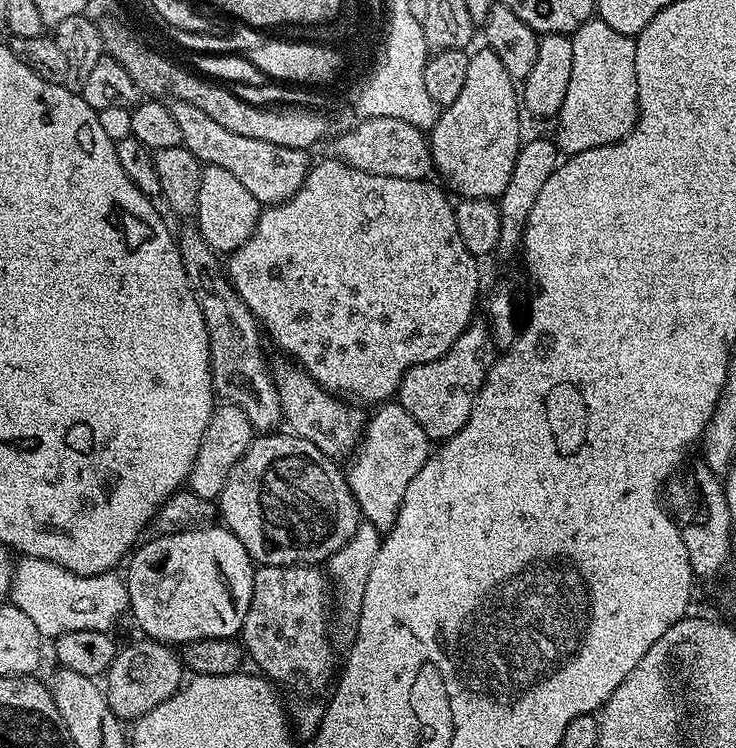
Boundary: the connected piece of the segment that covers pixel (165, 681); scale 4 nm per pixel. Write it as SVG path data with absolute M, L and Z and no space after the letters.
M139 638L119 649L106 673L106 695L110 710L121 722L135 722L154 706L166 702L180 691L186 680L186 669L177 649L156 640Z

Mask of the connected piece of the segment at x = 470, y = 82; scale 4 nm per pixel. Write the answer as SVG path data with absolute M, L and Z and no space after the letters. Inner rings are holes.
M487 46L481 47L481 52L473 51L468 57L466 83L462 85L462 91L452 104L447 105L437 115L436 124L430 129L428 136L432 167L437 173L440 171L439 179L453 193L456 191L457 197L465 200L491 200L500 197L506 190L506 182L510 182L514 158L518 158L522 143L520 116L522 117L522 104L518 99L517 85L510 78L510 74L506 74L506 66L502 66L498 54L494 54Z

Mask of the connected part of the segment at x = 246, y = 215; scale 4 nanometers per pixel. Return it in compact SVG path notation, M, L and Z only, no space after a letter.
M213 164L201 167L194 224L217 254L231 254L241 248L254 234L261 211L258 198L254 198L254 194L250 194L250 190L230 174L230 170L222 170L222 166Z

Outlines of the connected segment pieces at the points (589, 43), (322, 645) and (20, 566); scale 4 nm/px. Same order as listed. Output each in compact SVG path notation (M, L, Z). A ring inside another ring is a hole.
M598 18L585 22L571 33L571 38L574 66L570 70L570 87L555 121L556 144L565 157L624 140L640 117L638 78L634 74L635 39L610 30Z
M257 567L250 610L246 610L242 629L247 659L251 663L253 660L261 668L257 669L277 685L301 684L308 692L327 693L338 672L336 652L328 641L328 618L330 622L330 580L323 567Z
M26 556L15 561L12 569L12 591L10 593L11 603L18 605L22 614L27 614L34 626L45 637L52 638L62 632L70 630L98 630L108 632L111 624L120 615L129 611L128 585L123 579L116 577L115 571L102 572L97 576L76 576L70 570L58 566L49 560L39 560L33 556Z

